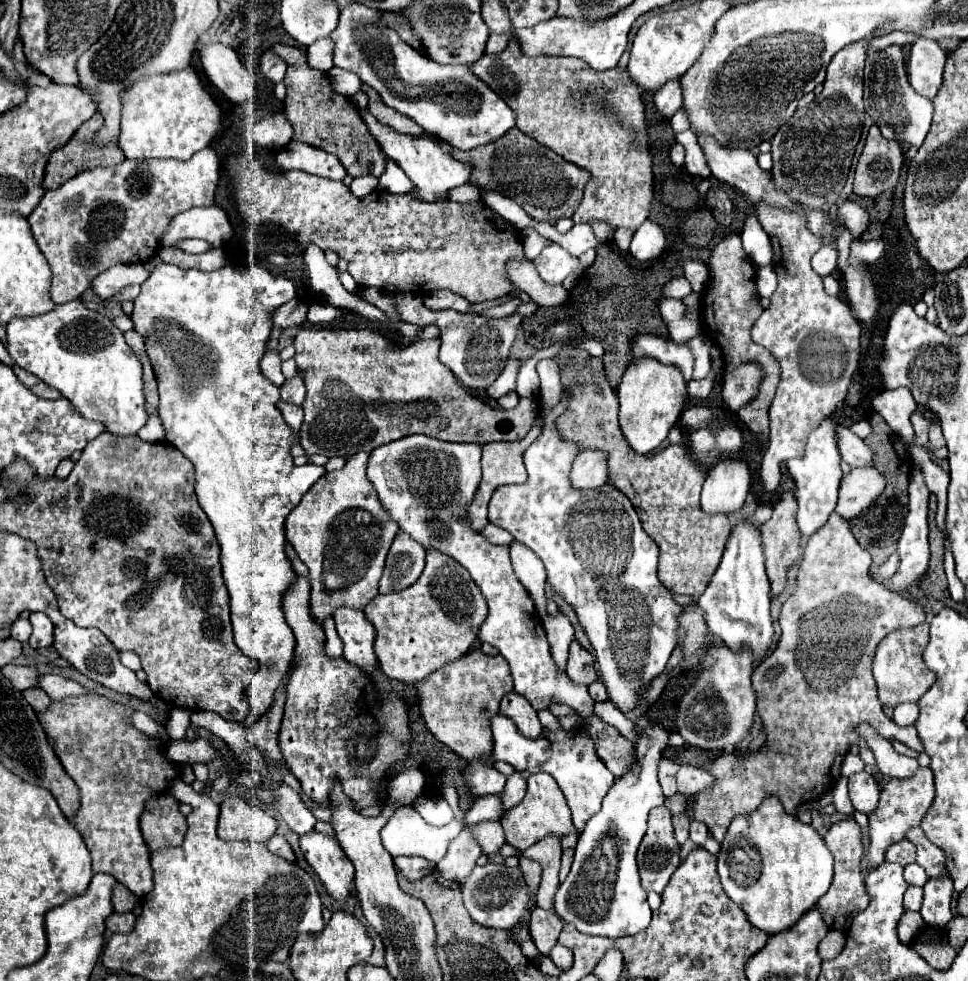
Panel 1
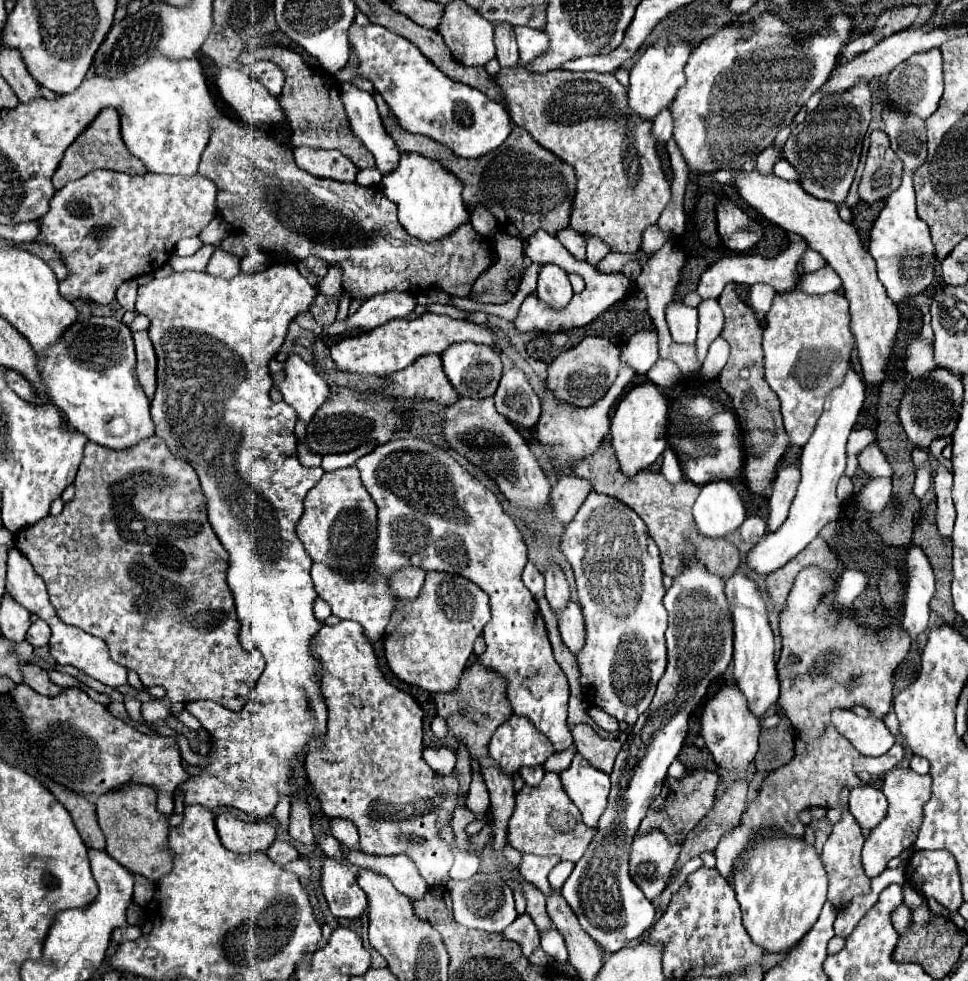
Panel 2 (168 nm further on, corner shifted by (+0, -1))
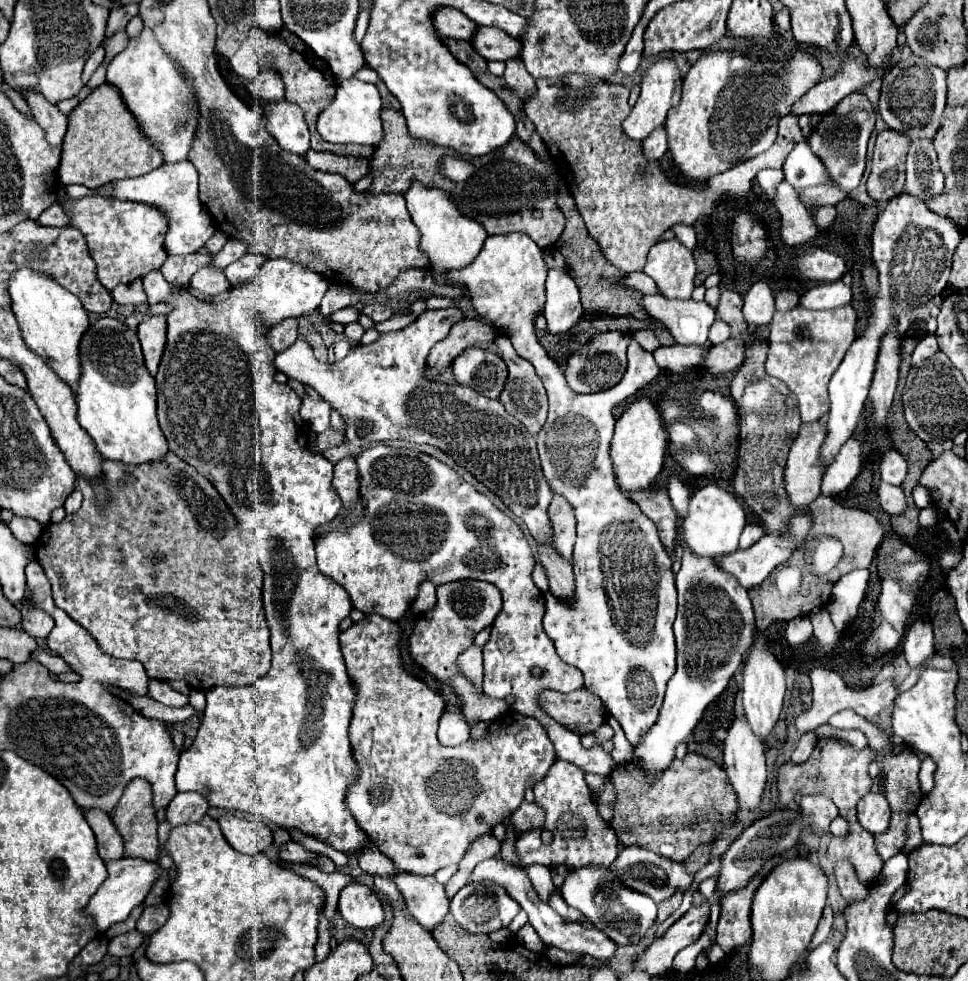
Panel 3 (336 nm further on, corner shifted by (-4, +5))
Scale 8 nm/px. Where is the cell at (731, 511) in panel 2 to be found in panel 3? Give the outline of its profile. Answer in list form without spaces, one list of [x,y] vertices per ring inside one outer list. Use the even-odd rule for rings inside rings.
[[[709,484],[691,496],[687,516],[681,520],[679,544],[687,546],[697,556],[719,558],[719,556],[731,554],[739,548],[739,536],[741,536],[743,528],[745,528],[743,506],[731,494],[727,494],[723,488]]]

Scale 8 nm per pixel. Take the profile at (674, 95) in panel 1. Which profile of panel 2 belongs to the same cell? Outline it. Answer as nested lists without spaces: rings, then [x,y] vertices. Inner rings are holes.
[[[669,108],[661,110],[661,114],[657,114],[657,118],[653,118],[653,136],[659,142],[667,142],[673,134],[673,116],[669,114]]]

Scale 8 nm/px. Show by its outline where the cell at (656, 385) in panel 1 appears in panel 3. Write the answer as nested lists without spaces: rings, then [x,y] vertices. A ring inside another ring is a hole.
[[[641,398],[621,414],[615,424],[615,436],[611,440],[611,460],[619,488],[635,492],[647,488],[663,468],[663,456],[667,448],[667,432],[661,424],[661,416],[649,398]]]

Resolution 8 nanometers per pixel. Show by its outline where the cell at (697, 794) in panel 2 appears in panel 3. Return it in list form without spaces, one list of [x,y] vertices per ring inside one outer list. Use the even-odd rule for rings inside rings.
[[[687,752],[687,756],[683,759],[675,758],[658,779],[649,778],[644,769],[635,762],[615,766],[611,770],[609,778],[611,778],[613,790],[615,790],[613,820],[609,822],[609,828],[613,828],[613,832],[617,834],[617,838],[623,846],[641,846],[641,848],[653,850],[669,860],[683,862],[697,846],[713,842],[715,836],[723,830],[723,826],[727,828],[735,822],[737,796],[733,792],[733,786],[729,784],[725,770],[701,754]],[[637,814],[641,814],[645,818],[645,822],[649,824],[649,832],[637,832]]]

